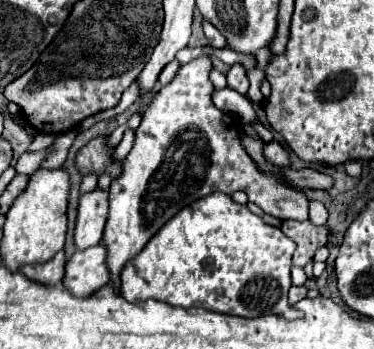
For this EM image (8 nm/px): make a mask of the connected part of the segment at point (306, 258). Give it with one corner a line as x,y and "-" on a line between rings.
283,221
281,231
297,243
297,249
295,249
295,255
293,255
295,267
305,267
309,261
313,261
313,253
319,247
327,245
327,237
329,237
329,229
325,225
317,227
309,221
303,221
303,223

